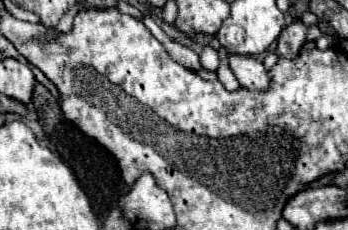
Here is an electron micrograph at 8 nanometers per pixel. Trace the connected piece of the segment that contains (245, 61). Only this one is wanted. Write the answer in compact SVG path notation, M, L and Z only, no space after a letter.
M229 55L229 67L235 73L237 81L241 83L241 87L261 91L269 87L269 75L259 59L245 55Z

